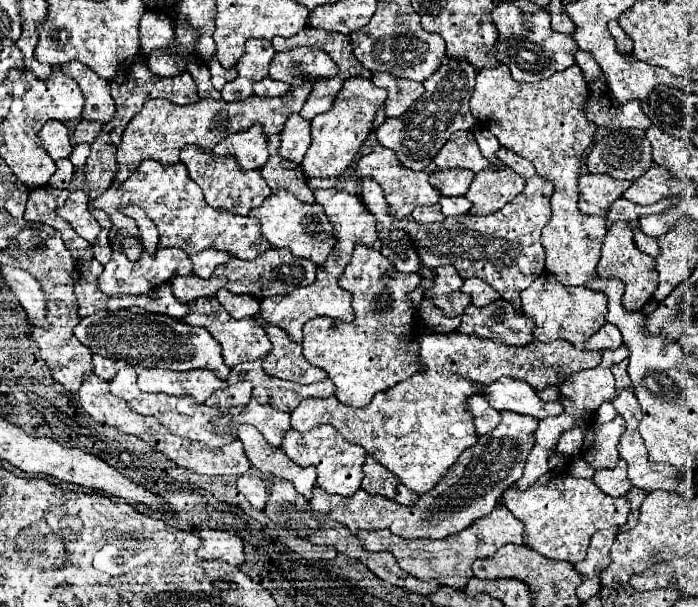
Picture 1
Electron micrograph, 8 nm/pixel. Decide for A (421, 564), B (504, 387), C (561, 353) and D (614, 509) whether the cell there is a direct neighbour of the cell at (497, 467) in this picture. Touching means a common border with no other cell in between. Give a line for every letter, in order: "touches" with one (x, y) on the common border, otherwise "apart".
A: touches (429, 538)
B: touches (521, 413)
C: touches (451, 466)
D: touches (505, 490)

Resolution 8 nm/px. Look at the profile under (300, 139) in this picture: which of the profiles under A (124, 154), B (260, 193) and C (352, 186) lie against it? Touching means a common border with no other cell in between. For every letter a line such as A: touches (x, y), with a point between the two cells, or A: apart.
A: touches (286, 121)
B: apart
C: apart

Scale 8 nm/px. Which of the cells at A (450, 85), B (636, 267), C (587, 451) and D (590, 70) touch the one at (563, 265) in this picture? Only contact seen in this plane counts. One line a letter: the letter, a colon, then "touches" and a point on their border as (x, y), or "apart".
A: touches (469, 100)
B: touches (600, 252)
C: apart
D: touches (582, 73)

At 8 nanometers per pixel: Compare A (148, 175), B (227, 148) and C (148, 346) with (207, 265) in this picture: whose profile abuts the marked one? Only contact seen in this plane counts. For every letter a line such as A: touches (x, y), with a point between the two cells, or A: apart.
A: touches (216, 250)
B: apart
C: apart

